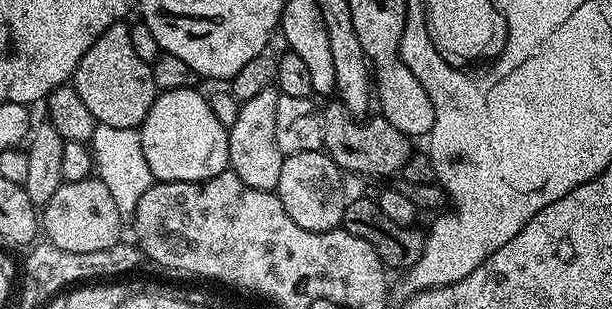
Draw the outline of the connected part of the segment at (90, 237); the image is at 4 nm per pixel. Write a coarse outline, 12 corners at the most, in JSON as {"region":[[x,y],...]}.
{"region":[[96,176],[62,181],[39,213],[48,244],[103,251],[123,216]]}

